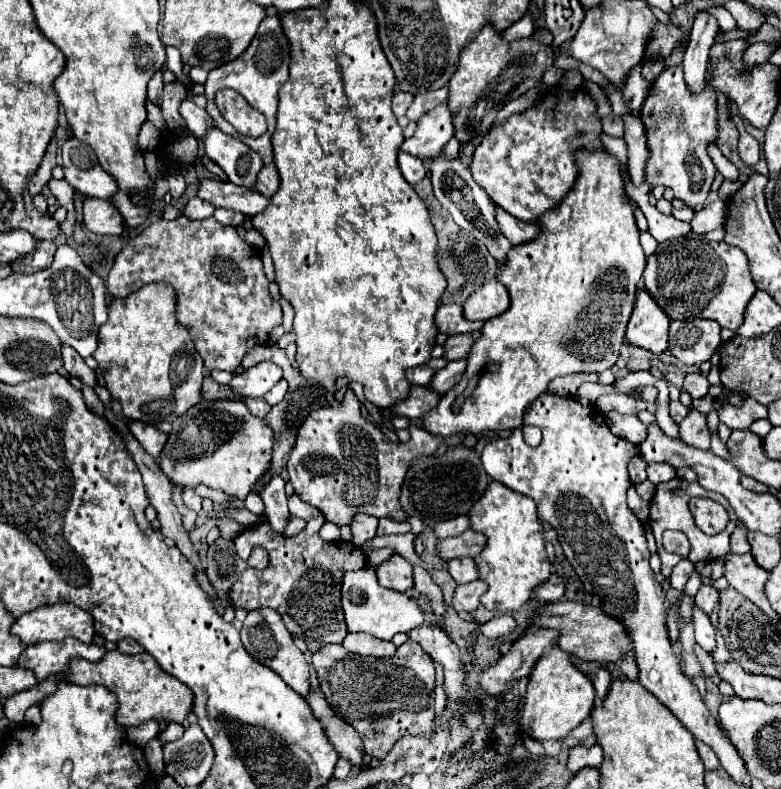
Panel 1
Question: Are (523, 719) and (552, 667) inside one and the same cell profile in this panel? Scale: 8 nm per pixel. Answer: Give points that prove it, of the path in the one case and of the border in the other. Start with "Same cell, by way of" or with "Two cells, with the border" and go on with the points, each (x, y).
Same cell, by way of (534, 693)

